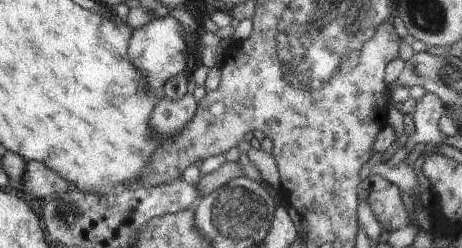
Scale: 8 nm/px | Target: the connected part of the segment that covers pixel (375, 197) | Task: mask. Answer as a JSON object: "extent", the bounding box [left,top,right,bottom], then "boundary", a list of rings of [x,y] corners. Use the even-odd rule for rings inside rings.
{"extent":[366,184,415,231],"boundary":[[[389,184],[385,189],[369,192],[366,200],[379,223],[391,231],[407,226],[409,223],[415,223],[407,217],[407,211],[399,193],[397,186]]]}

